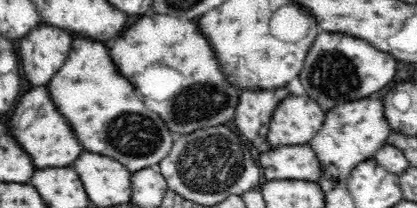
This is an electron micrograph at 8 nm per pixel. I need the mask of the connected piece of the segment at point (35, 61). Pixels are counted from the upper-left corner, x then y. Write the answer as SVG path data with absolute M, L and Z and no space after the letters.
M40 24L19 41L19 66L33 85L45 85L61 69L73 37L53 25Z

